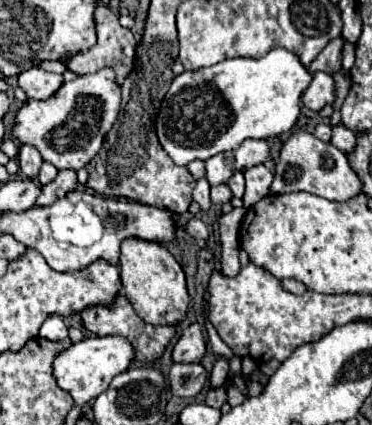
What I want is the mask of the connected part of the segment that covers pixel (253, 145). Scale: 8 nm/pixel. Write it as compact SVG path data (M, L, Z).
M246 139L240 147L232 151L218 153L206 161L206 179L210 185L226 183L234 171L246 171L268 159L270 149L262 139Z

